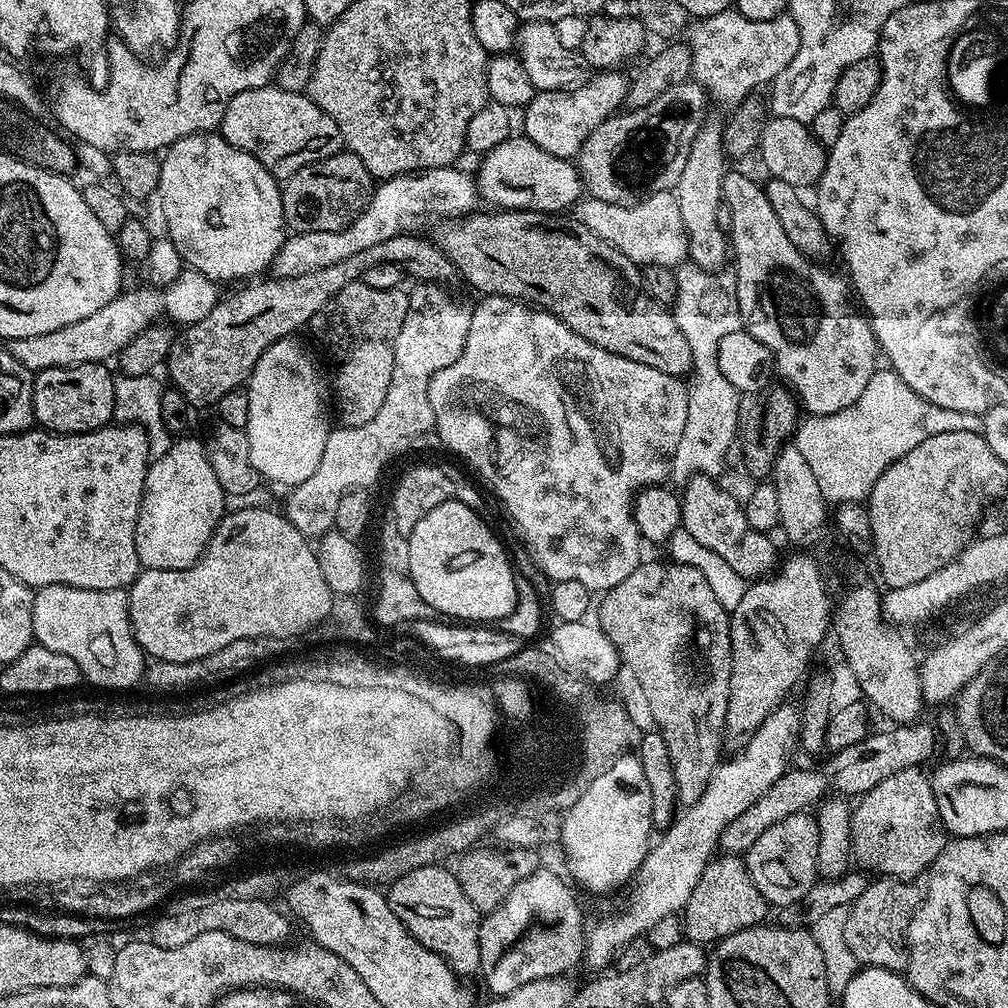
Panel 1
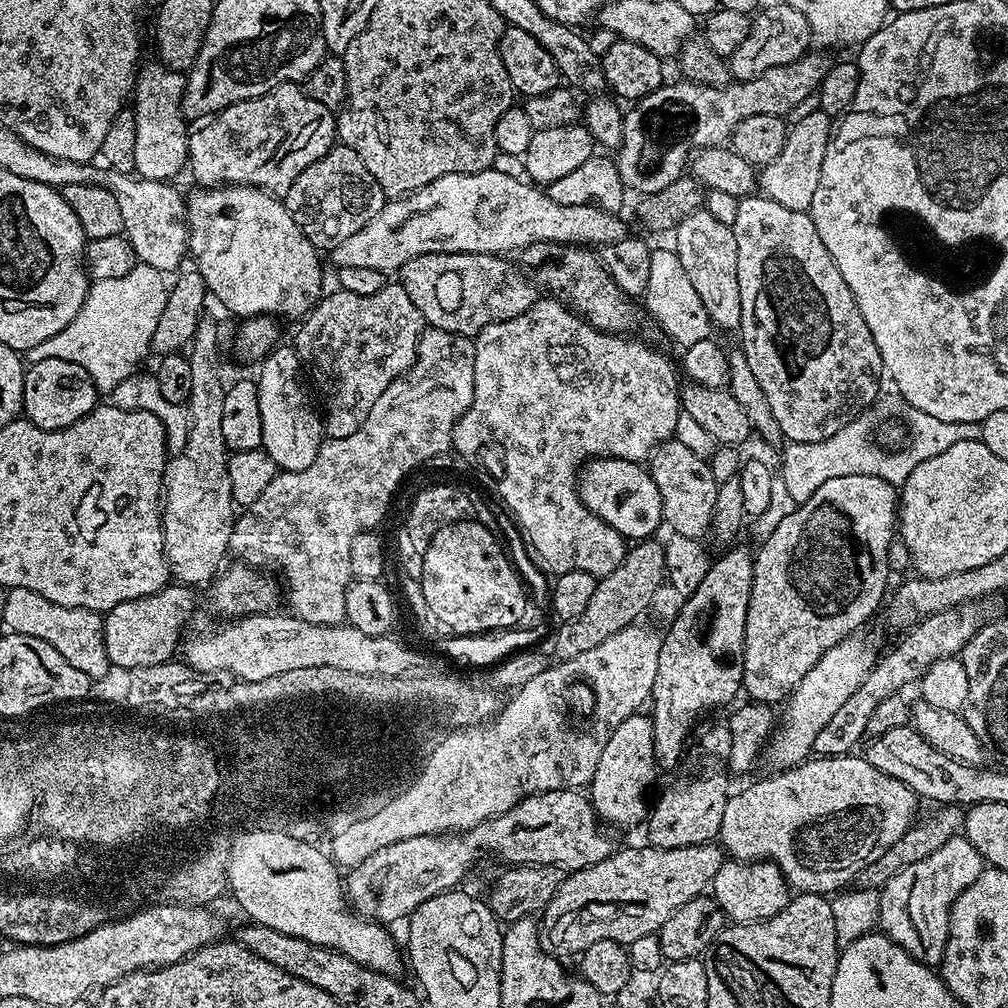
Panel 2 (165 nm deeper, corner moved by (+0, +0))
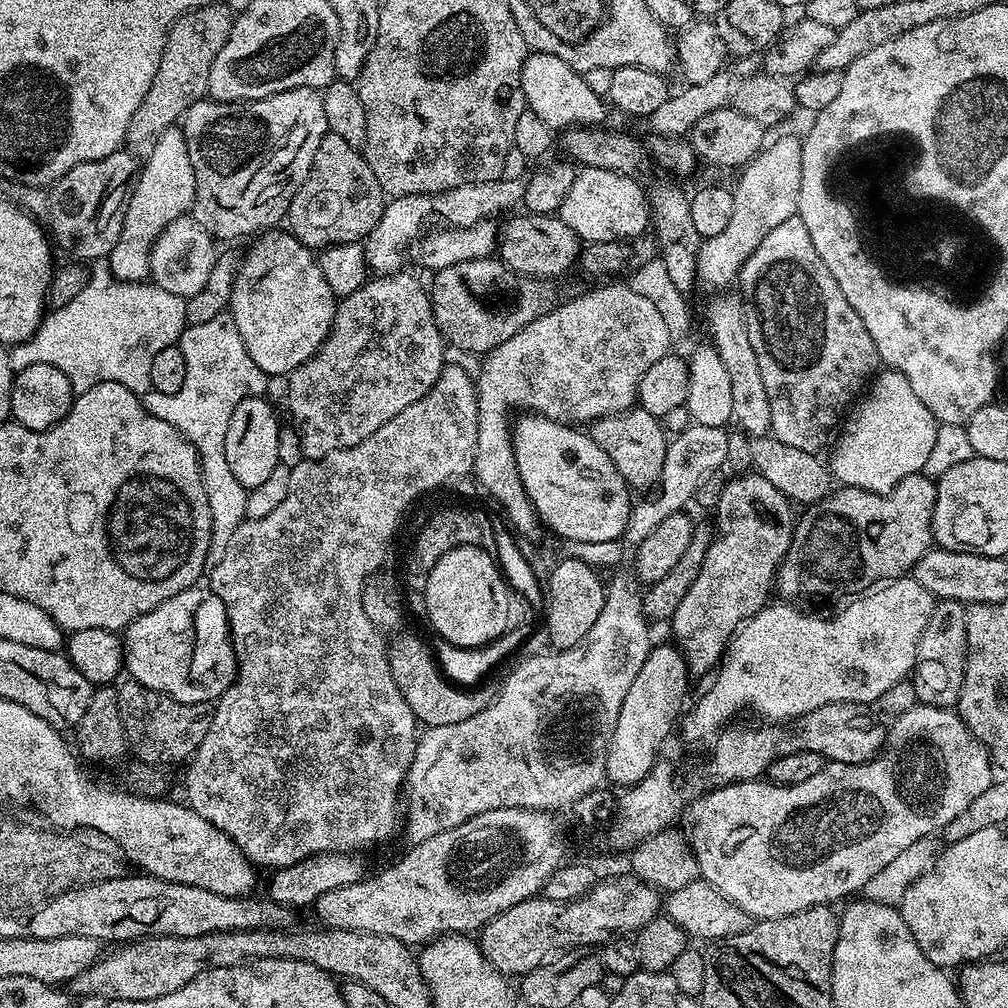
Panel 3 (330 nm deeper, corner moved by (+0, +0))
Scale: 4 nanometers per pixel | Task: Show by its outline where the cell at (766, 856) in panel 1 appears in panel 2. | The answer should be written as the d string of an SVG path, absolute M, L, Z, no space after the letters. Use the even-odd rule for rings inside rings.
M725 859L724 864L714 874L710 885L711 895L725 917L732 924L753 924L766 918L774 918L790 899L790 885L785 880L777 864L771 862L752 862Z

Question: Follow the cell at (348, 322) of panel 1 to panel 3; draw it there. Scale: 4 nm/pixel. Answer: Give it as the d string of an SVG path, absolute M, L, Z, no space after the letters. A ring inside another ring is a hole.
M406 271L377 275L354 290L354 294L343 297L337 303L334 322L320 349L288 373L288 412L300 435L300 451L307 459L321 460L326 454L334 454L334 450L358 446L358 442L370 438L374 430L386 426L390 418L402 414L406 406L414 406L414 402L422 399L434 382L438 382L446 363L446 341L432 313L429 289L425 285L423 288L419 278Z

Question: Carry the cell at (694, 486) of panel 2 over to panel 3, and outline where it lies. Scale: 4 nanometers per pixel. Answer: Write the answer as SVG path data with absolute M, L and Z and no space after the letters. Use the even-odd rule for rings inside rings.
M633 406L625 412L615 412L592 421L586 431L588 437L606 450L610 462L614 462L618 474L622 474L629 486L648 490L659 481L666 462L669 437L664 436L664 428L660 424L663 424L661 417L650 414L645 408Z

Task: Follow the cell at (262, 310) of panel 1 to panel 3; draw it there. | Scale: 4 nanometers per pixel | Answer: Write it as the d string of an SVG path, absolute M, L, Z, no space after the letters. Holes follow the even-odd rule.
M481 258L458 262L435 273L430 283L432 313L445 341L464 352L487 354L506 338L514 338L522 326L530 326L552 311L558 303L551 279L517 276L499 258Z

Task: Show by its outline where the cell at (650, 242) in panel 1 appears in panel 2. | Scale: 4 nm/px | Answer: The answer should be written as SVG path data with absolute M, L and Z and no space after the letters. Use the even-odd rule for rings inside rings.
M490 167L484 172L474 174L446 174L422 186L417 192L389 199L384 209L374 218L370 218L370 222L366 222L366 226L362 226L358 234L353 234L351 238L346 238L346 242L338 242L338 246L331 248L330 256L337 269L363 266L385 274L396 274L406 262L431 252L509 254L515 248L528 250L537 244L603 246L621 240L626 235L626 228L620 218L617 213L596 208L593 204L561 206L548 196L543 187L525 182L521 178L510 178L510 174L498 174L498 170Z

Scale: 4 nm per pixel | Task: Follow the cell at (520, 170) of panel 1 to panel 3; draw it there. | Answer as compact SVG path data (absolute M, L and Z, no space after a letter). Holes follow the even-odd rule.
M581 167L574 178L574 186L570 186L570 194L566 194L566 202L562 202L559 217L581 241L589 244L614 242L615 240L632 242L637 237L643 237L644 231L650 228L650 209L648 196L640 189L640 180L616 173L614 170Z

